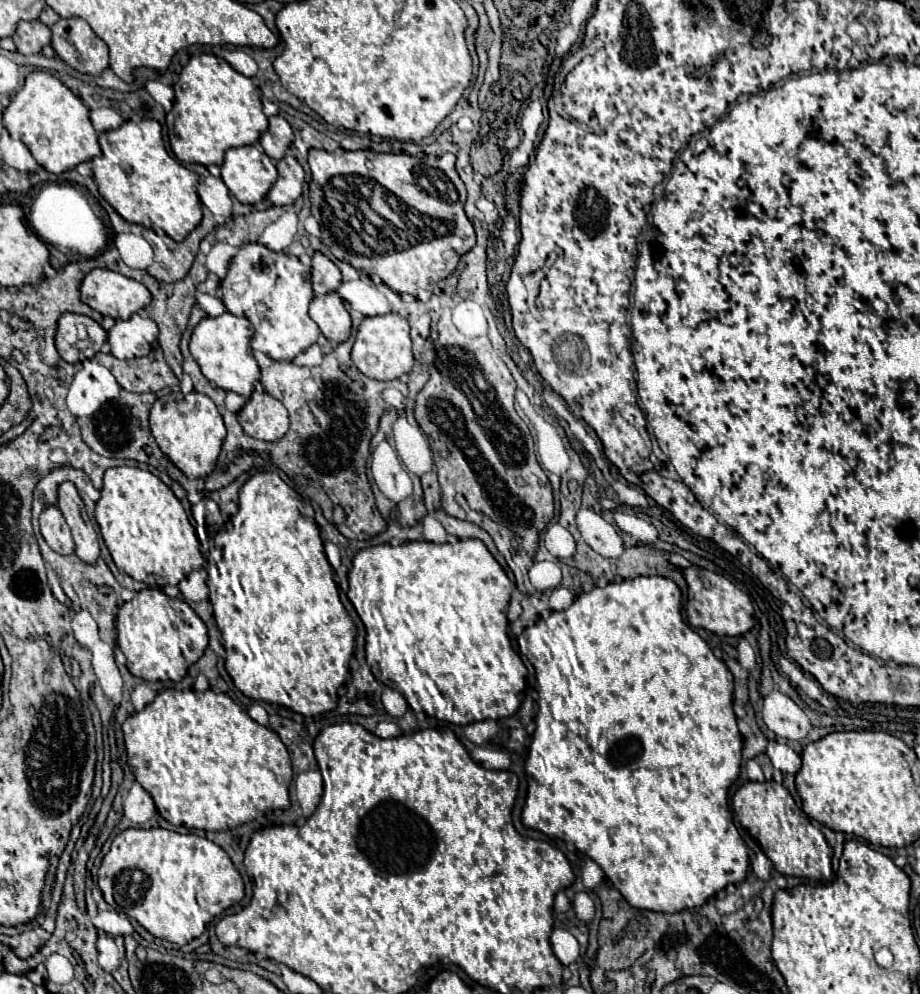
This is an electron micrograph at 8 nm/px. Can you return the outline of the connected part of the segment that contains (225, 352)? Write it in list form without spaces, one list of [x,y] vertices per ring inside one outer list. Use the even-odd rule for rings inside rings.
[[[225,311],[225,313],[219,315],[219,317],[205,317],[205,319],[199,321],[199,325],[197,325],[197,327],[193,329],[193,333],[191,333],[189,349],[191,349],[193,359],[199,363],[201,373],[203,373],[211,383],[215,383],[217,387],[221,387],[221,389],[225,389],[225,391],[235,391],[235,393],[239,393],[239,395],[243,395],[243,397],[249,397],[251,391],[253,391],[253,383],[259,381],[259,367],[257,367],[257,361],[255,361],[253,351],[251,351],[251,345],[249,345],[251,337],[253,337],[253,327],[251,327],[249,319],[247,319],[247,317],[237,317],[237,315],[229,313],[229,311]]]

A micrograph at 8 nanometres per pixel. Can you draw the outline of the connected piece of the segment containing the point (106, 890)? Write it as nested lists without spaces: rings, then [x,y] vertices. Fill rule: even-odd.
[[[161,827],[125,829],[119,833],[99,867],[99,889],[115,911],[125,913],[143,925],[151,935],[167,939],[175,945],[185,945],[199,937],[213,917],[239,903],[245,895],[239,871],[219,845],[193,833],[175,833]]]

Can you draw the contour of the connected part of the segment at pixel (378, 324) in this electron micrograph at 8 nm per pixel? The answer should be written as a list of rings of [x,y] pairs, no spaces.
[[[399,313],[365,317],[363,323],[359,325],[359,331],[351,349],[351,359],[363,375],[375,381],[391,381],[409,373],[413,367],[409,323]]]

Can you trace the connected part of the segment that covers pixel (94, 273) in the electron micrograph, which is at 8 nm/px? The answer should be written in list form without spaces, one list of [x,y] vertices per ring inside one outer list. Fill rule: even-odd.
[[[91,269],[83,277],[79,293],[83,303],[113,319],[129,319],[151,301],[143,283],[109,269]]]

